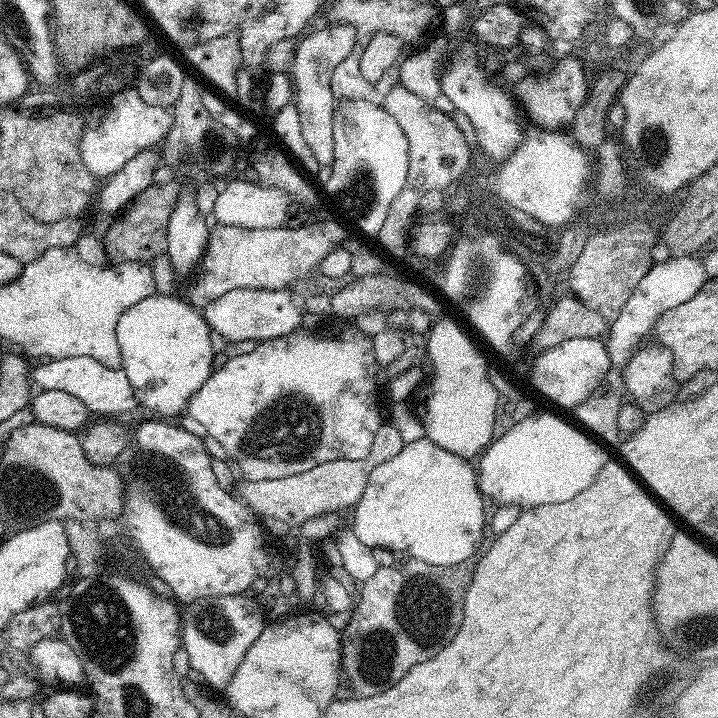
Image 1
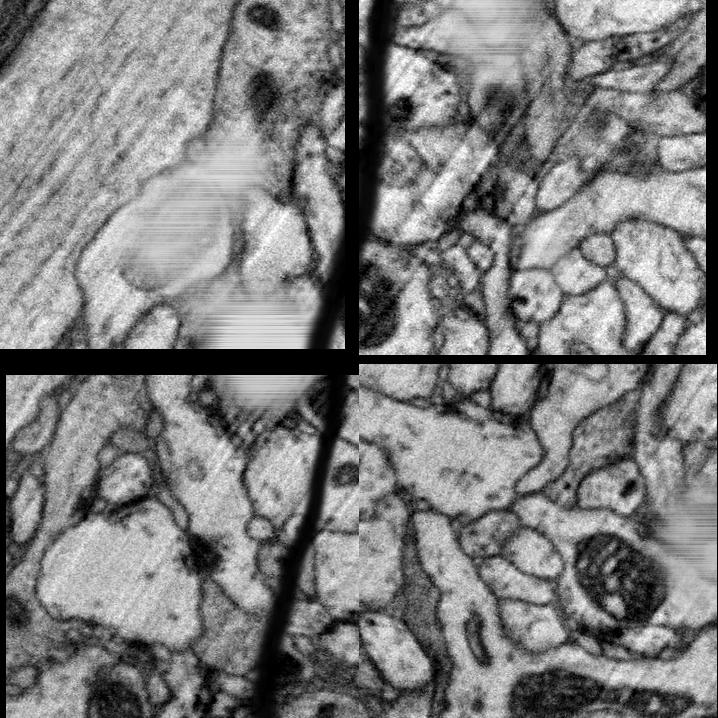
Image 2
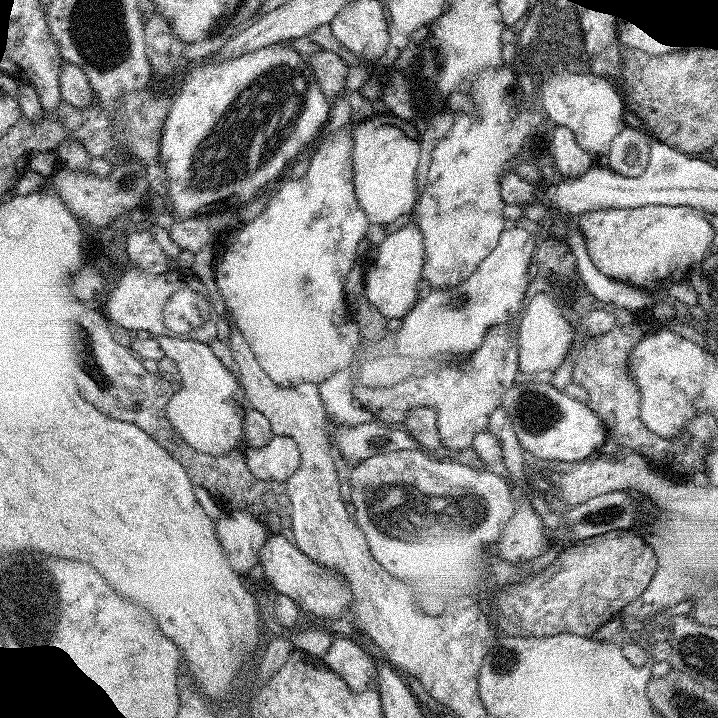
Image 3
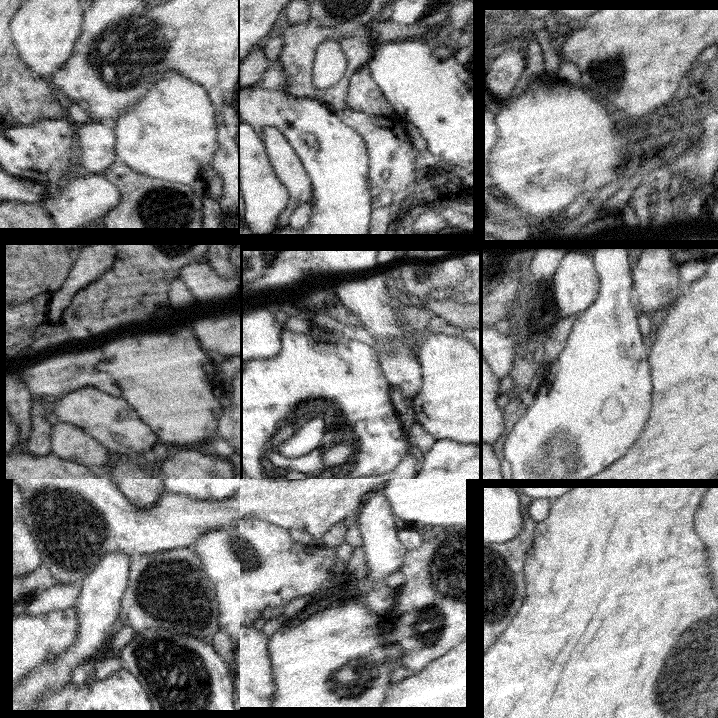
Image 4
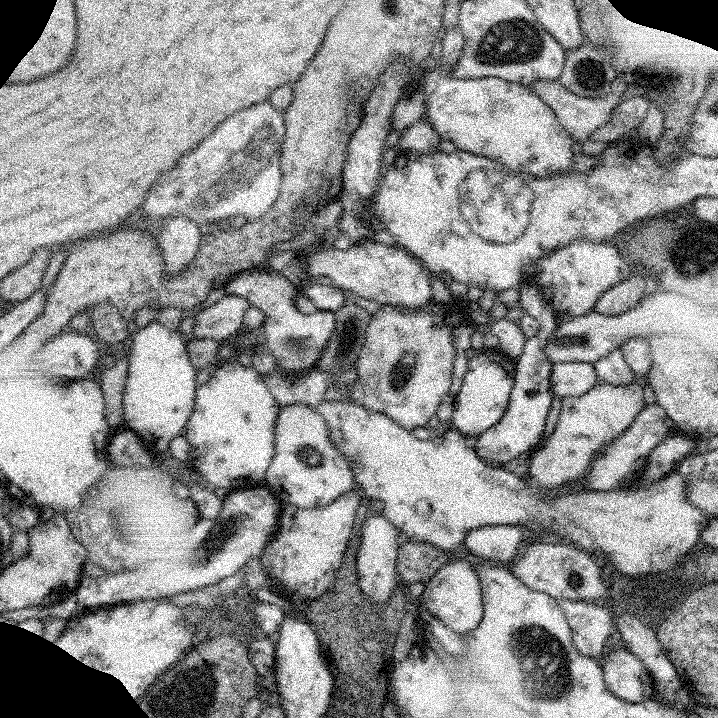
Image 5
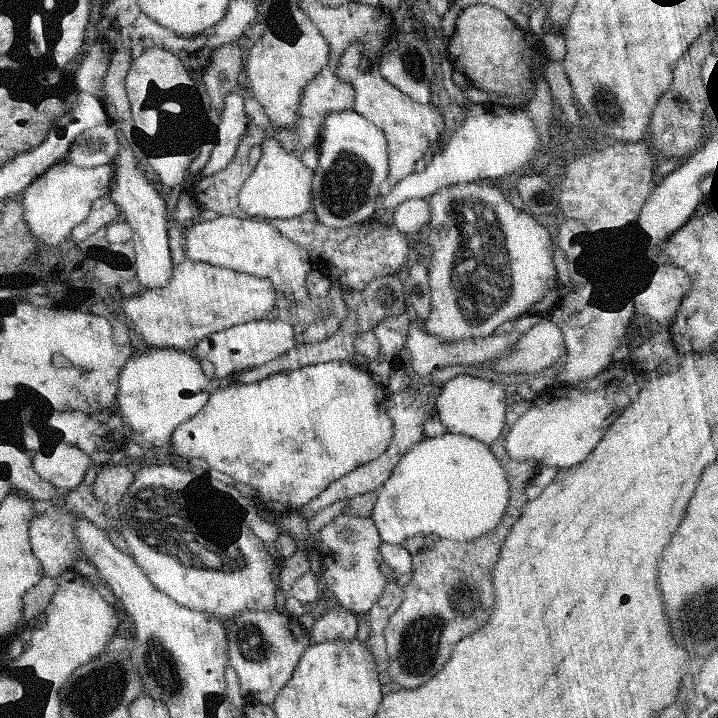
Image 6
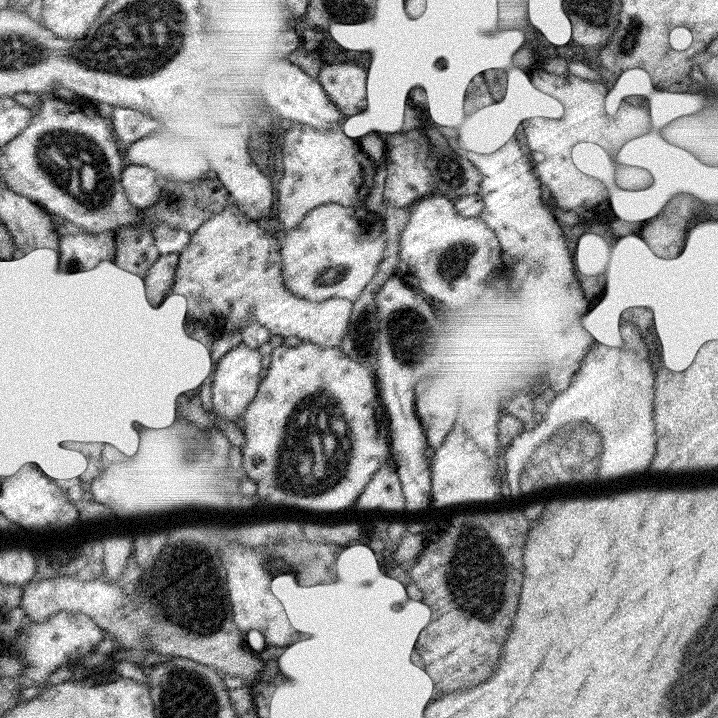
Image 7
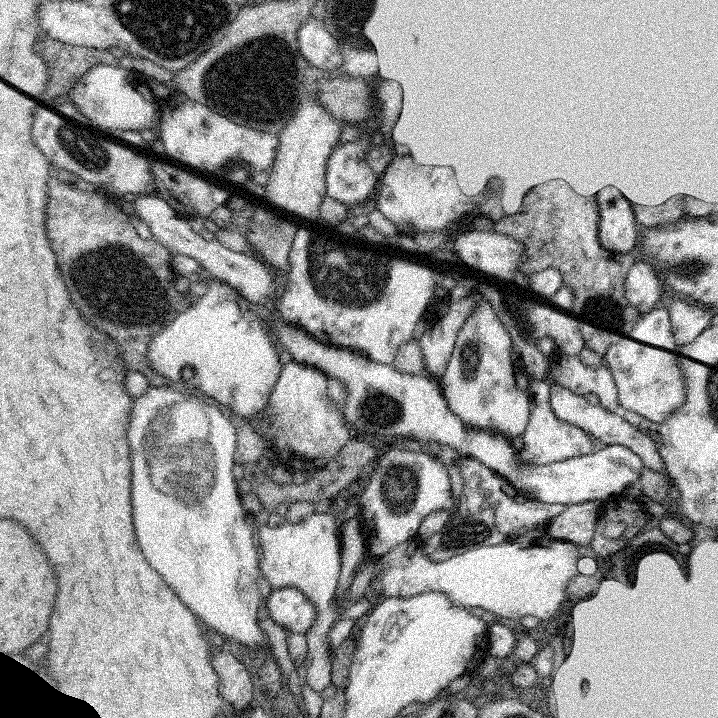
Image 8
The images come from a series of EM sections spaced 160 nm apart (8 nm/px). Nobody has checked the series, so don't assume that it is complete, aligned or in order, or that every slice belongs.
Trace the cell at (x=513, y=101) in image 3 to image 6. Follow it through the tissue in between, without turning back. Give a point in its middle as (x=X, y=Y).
(x=201, y=299)

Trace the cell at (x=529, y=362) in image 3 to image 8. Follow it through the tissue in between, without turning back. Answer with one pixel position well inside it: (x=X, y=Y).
(x=608, y=428)

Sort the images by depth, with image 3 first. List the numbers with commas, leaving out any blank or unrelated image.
3, 6, 1, 4, 8, 7, 2, 5

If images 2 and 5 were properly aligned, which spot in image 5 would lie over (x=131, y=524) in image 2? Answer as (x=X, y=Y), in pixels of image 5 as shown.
(x=70, y=399)

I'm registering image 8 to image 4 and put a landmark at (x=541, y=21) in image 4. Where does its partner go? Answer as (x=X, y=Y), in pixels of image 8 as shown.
(x=518, y=688)

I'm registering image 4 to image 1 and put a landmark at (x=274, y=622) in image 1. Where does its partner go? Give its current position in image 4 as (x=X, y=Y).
(x=287, y=627)

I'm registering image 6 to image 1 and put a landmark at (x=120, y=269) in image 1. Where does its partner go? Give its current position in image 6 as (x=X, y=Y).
(x=96, y=316)

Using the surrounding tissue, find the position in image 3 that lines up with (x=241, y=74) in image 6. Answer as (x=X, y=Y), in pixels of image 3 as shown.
(x=668, y=328)

